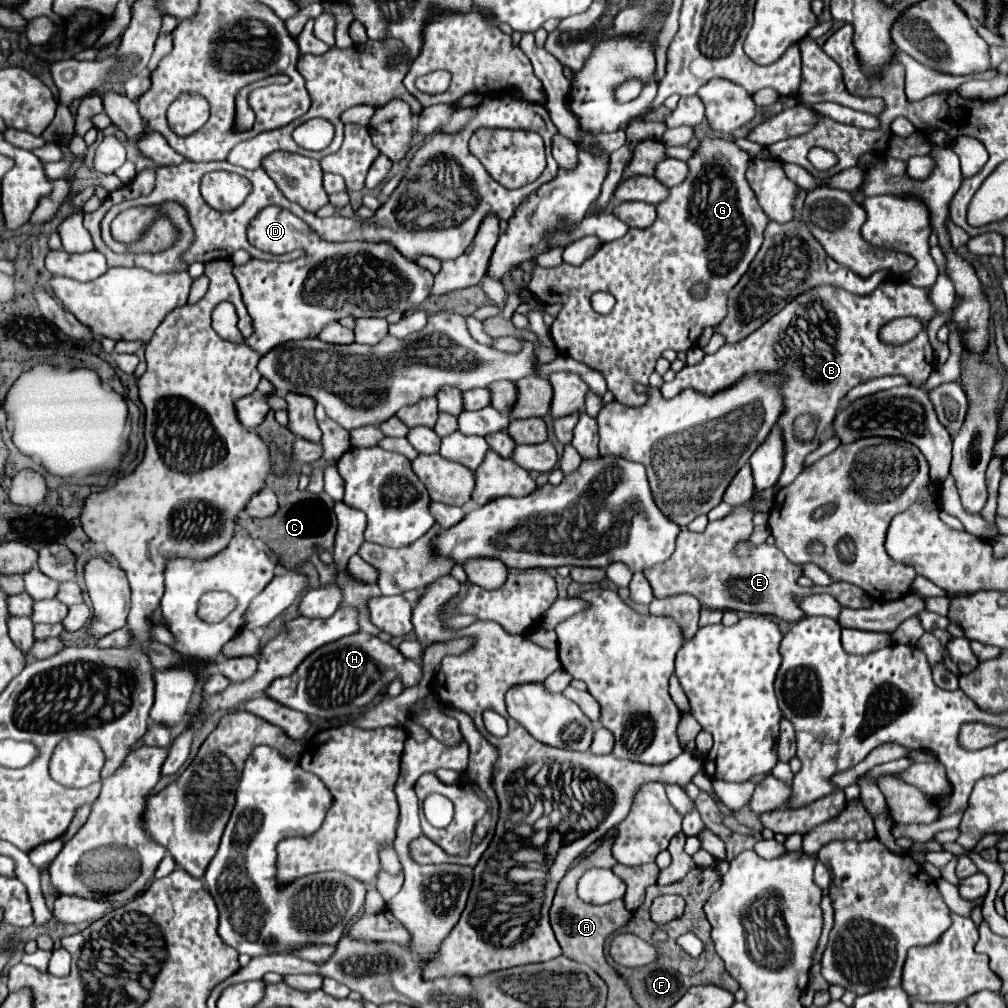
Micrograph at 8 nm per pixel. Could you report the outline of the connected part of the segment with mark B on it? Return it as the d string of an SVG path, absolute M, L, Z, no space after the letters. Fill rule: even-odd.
M884 282L874 292L866 294L866 296L848 294L846 290L832 288L832 286L812 288L810 292L796 296L794 302L786 304L786 308L782 308L776 316L772 316L766 324L762 324L756 332L752 332L744 340L740 340L736 344L724 344L716 354L704 356L704 360L700 364L684 366L672 382L666 382L660 388L660 392L664 398L674 398L684 388L694 388L702 394L714 394L720 388L726 388L726 386L734 384L736 380L740 380L744 372L750 372L750 368L776 368L774 372L786 372L790 376L790 380L786 380L786 388L782 388L782 392L786 392L786 400L784 400L786 414L780 418L780 426L784 430L784 440L786 440L786 456L784 456L784 472L782 472L778 484L788 486L798 476L798 472L802 472L804 458L812 450L818 448L818 444L820 444L818 436L826 428L830 428L830 420L834 420L834 412L840 406L840 400L856 384L872 380L872 378L880 378L880 376L898 374L898 376L906 376L910 380L910 384L920 386L930 376L930 372L934 370L934 352L930 348L928 338L914 338L902 346L888 346L878 340L878 330L888 320L894 320L894 318L914 316L914 318L919 318L925 326L928 326L931 319L936 316L936 308L929 299L929 291L927 288L914 288L904 282ZM804 412L810 412L816 418L816 436L810 442L798 440L792 432L792 422Z

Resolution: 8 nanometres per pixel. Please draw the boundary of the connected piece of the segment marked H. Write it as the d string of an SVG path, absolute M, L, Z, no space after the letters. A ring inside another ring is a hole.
M356 632L314 650L304 658L292 676L276 678L264 690L264 694L278 704L298 710L310 718L330 720L358 712L362 706L372 702L380 688L390 684L394 676L400 676L408 688L416 686L422 680L422 662L402 660L402 654L388 642L382 642L370 634Z

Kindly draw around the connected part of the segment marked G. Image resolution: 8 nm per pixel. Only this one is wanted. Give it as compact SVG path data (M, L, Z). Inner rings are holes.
M706 136L700 142L694 158L688 160L690 176L680 186L670 188L670 200L666 200L666 204L656 206L658 220L650 228L630 228L622 238L602 244L600 250L580 266L570 266L566 262L562 262L558 268L534 266L526 288L532 294L540 294L538 286L548 286L550 294L556 294L558 302L562 304L558 318L550 326L554 346L560 354L600 370L606 378L608 390L620 404L642 406L646 402L646 394L636 394L634 386L648 386L648 376L654 372L656 360L662 356L662 352L688 352L696 346L706 328L718 328L726 318L728 292L738 284L760 250L762 234L768 224L768 216L760 208L744 178L748 162L750 156L732 140ZM698 280L706 280L706 284L710 284L710 296L706 296L706 300L694 300L690 296L690 284ZM598 290L610 292L616 298L614 310L606 316L600 316L590 306L590 296Z

